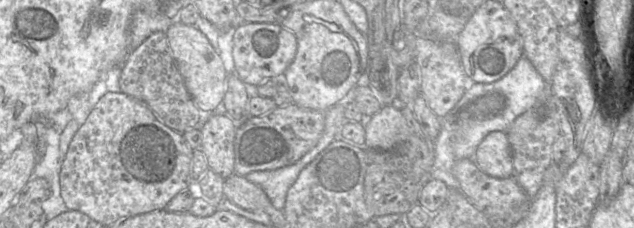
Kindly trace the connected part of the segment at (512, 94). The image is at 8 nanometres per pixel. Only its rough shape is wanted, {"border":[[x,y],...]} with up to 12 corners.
{"border":[[522,56],[501,79],[471,82],[442,118],[434,169],[453,172],[548,83]]}

